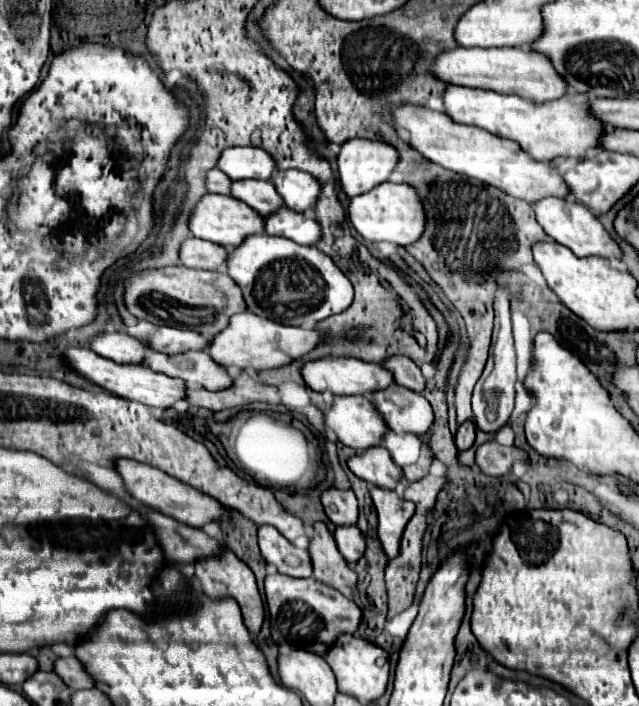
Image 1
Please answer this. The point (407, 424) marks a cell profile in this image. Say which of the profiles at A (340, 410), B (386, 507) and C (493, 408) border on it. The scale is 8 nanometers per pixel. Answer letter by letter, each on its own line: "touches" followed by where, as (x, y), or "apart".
A: touches (377, 411)
B: apart
C: apart

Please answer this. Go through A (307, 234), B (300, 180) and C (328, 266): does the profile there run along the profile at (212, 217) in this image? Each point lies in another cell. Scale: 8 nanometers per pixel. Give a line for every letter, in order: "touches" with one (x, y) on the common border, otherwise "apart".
A: touches (263, 224)
B: apart
C: touches (245, 237)

